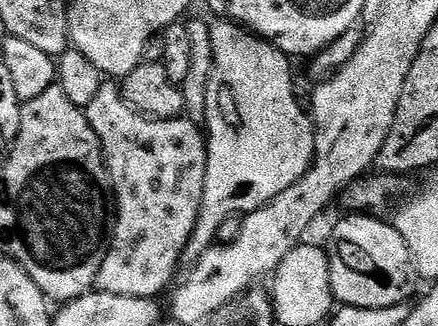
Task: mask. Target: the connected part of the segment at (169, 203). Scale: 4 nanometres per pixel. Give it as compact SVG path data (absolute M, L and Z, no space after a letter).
M104 82L85 111L103 151L114 211L119 211L113 216L109 243L95 274L95 288L150 300L172 283L175 263L184 255L195 229L207 165L204 129L190 118L157 120L144 116L124 100L115 82Z

